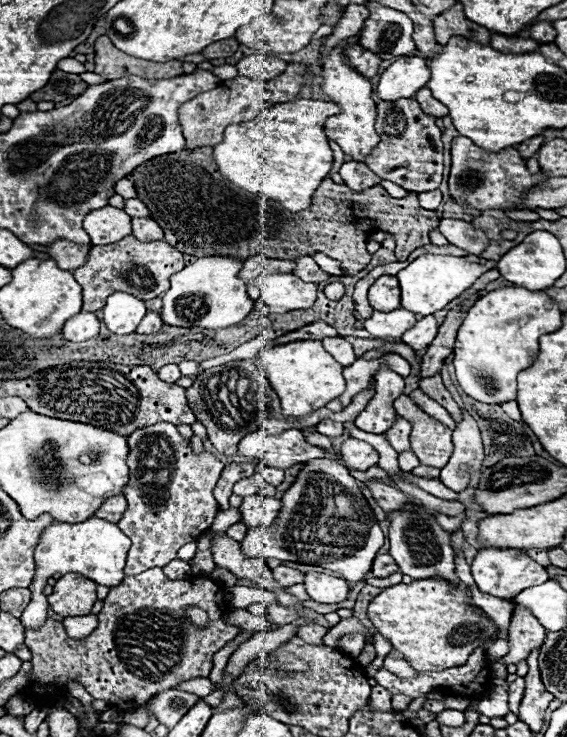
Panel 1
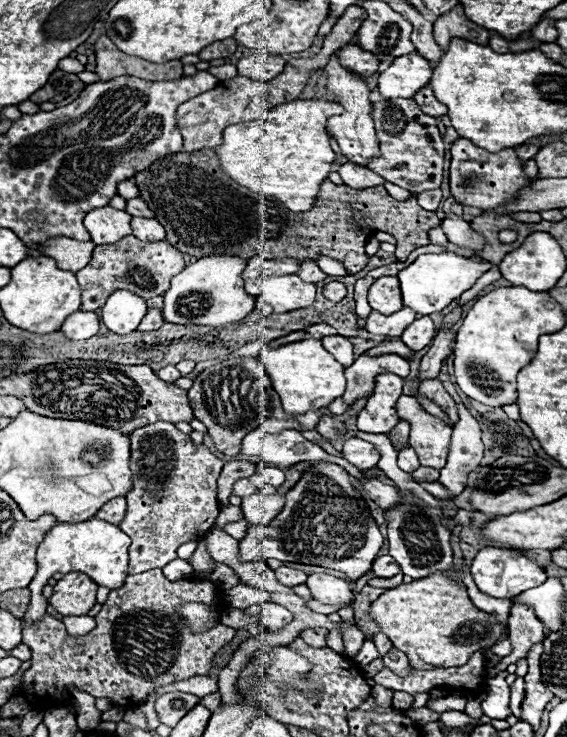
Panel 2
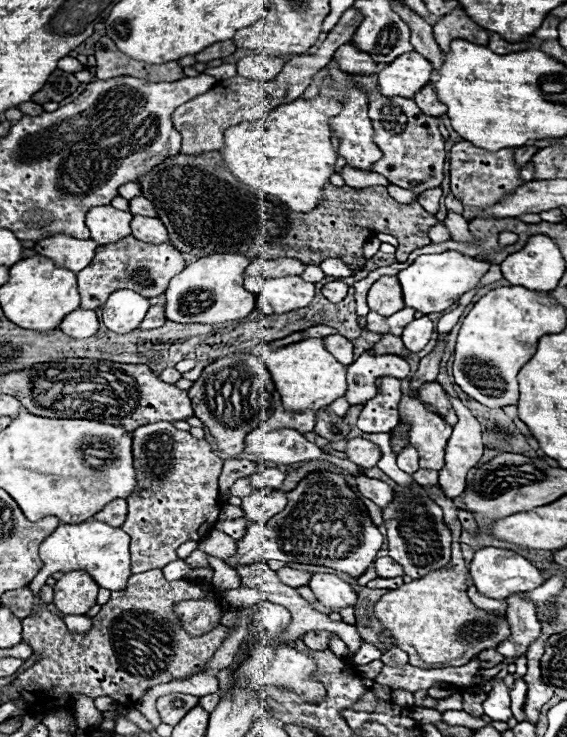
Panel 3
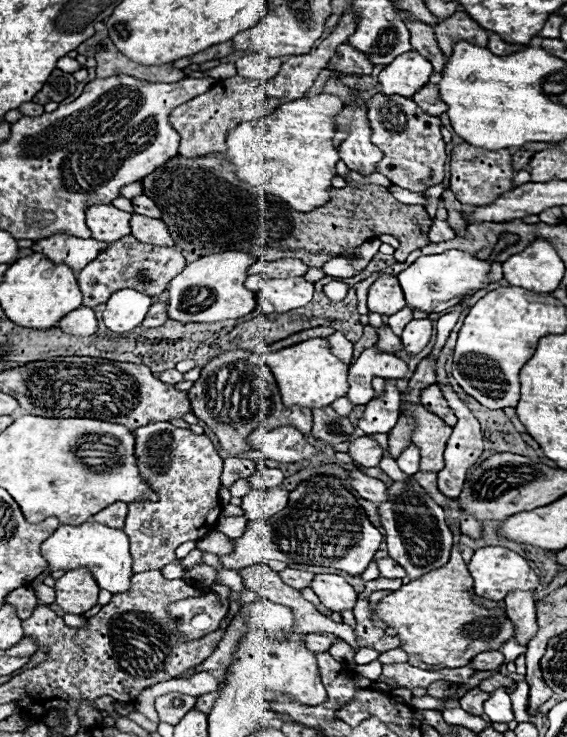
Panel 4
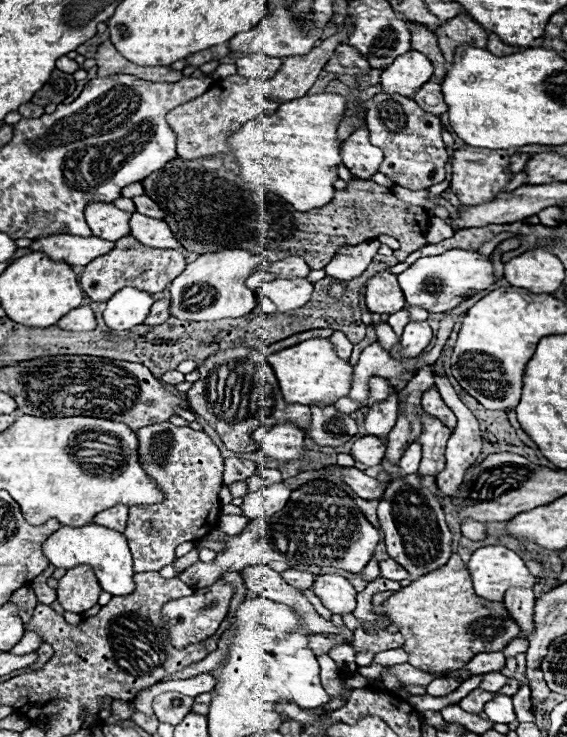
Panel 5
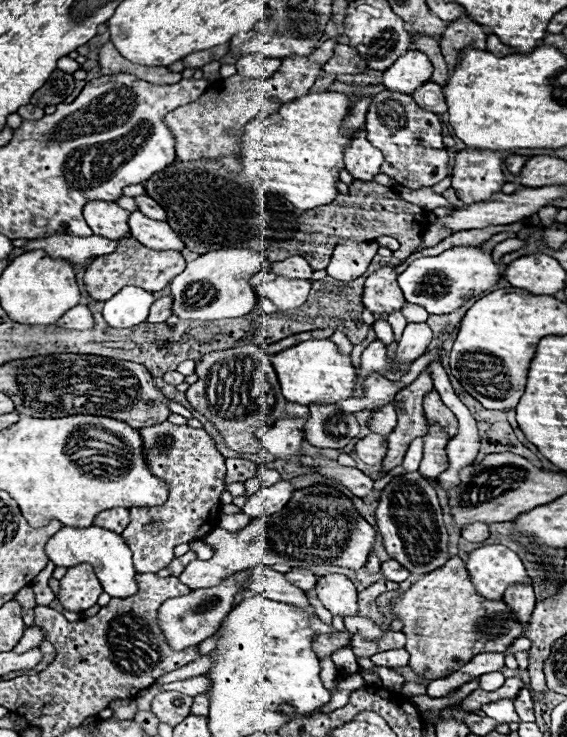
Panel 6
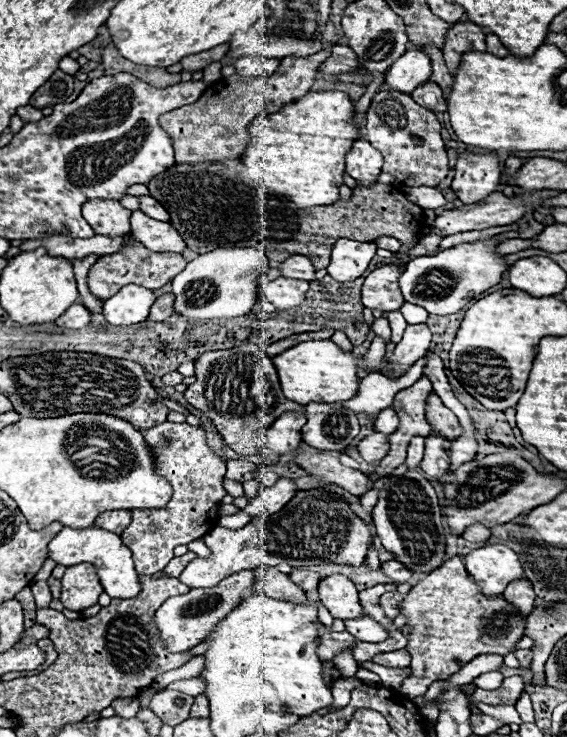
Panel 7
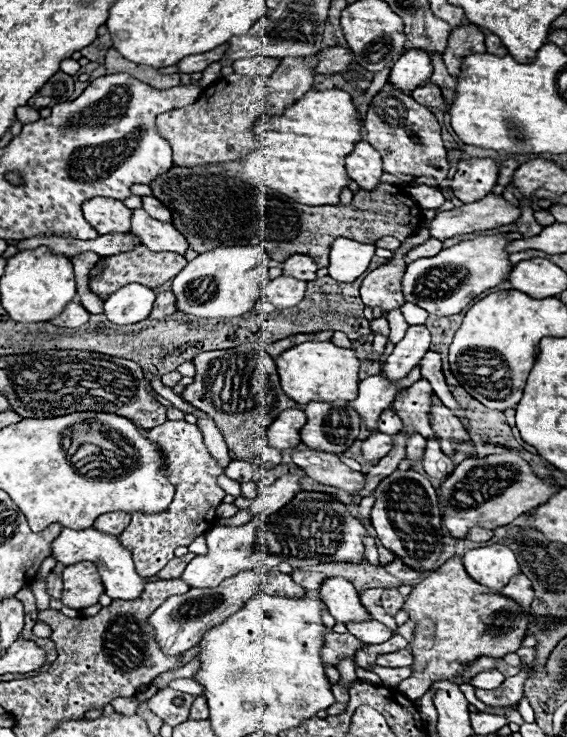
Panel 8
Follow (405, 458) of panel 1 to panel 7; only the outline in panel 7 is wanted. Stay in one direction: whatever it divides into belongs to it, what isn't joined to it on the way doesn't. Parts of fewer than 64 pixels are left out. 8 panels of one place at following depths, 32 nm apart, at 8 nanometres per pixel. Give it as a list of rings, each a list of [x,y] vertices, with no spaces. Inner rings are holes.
[[[414,436],[407,448],[406,466],[408,470],[416,470],[420,460],[422,460],[422,452],[424,452],[424,438],[422,436]]]

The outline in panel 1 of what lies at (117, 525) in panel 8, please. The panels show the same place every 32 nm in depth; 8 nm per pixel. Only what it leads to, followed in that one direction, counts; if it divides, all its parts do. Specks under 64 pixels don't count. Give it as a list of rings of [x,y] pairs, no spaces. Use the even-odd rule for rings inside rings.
[[[120,494],[120,496],[112,496],[112,498],[108,498],[108,500],[96,510],[94,516],[104,518],[104,520],[110,520],[110,522],[116,524],[116,522],[120,520],[120,516],[122,516],[124,510],[126,510],[126,500],[124,500],[124,496]]]

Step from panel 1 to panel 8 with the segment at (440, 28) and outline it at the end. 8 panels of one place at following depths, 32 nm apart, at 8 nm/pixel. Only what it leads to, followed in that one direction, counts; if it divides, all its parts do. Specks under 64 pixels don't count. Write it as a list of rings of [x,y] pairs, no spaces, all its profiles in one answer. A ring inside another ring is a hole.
[[[468,22],[460,24],[458,28],[452,28],[446,50],[444,50],[444,62],[446,62],[448,72],[456,78],[462,66],[462,56],[474,54],[474,52],[478,54],[486,52],[484,32],[478,26],[468,24]]]

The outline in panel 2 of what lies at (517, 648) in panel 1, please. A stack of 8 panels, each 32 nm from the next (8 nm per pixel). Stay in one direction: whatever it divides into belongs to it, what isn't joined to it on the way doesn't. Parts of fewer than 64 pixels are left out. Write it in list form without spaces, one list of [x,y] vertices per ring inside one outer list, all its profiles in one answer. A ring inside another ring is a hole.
[[[512,598],[512,608],[510,608],[510,618],[508,618],[508,640],[512,644],[512,654],[504,656],[500,663],[486,670],[488,679],[495,677],[500,670],[506,670],[508,664],[516,664],[518,660],[526,658],[526,652],[538,642],[544,640],[544,626],[542,622],[534,616],[534,610],[526,604],[516,602]]]

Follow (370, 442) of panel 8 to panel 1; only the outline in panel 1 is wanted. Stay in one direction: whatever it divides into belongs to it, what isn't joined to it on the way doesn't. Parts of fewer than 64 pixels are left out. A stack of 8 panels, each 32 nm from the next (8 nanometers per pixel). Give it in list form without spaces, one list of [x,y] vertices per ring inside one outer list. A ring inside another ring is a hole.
[[[356,438],[344,440],[338,454],[344,460],[344,464],[354,470],[368,470],[370,466],[378,464],[378,452],[370,444]]]

